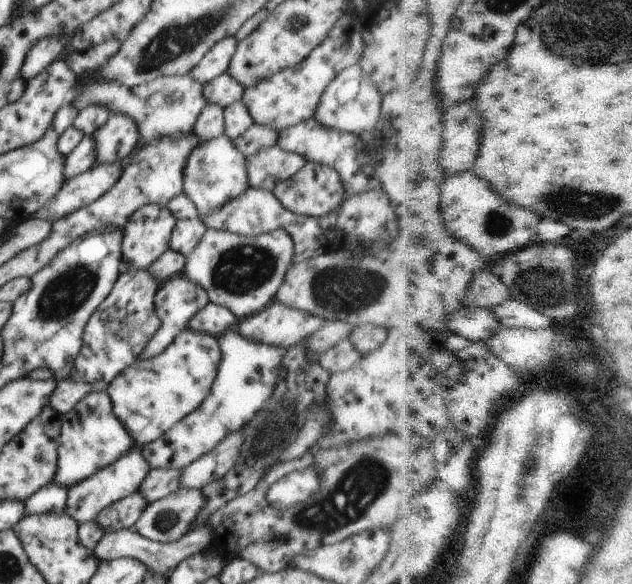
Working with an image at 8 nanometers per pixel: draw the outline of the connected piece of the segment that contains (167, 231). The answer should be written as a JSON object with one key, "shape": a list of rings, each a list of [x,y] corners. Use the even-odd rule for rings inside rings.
{"shape":[[[151,203],[137,209],[126,222],[120,243],[120,257],[122,269],[134,267],[134,269],[146,269],[154,263],[162,253],[169,249],[170,237],[177,219],[174,219],[172,212],[166,205]]]}

